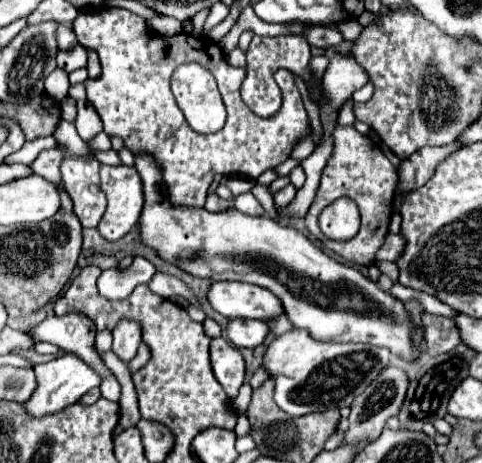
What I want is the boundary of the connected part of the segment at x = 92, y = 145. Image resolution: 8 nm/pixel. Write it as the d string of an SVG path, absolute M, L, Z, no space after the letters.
M101 131L91 141L87 141L87 147L89 147L89 155L95 157L97 151L109 151L111 149L111 139L105 131Z

